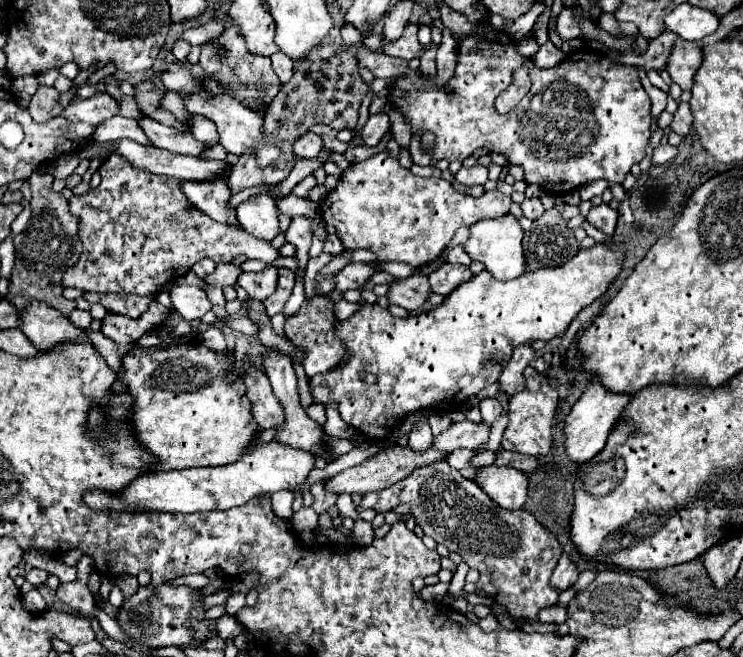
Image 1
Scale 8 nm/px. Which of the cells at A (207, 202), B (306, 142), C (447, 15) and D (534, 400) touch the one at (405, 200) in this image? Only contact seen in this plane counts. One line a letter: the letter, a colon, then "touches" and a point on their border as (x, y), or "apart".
A: apart
B: apart
C: apart
D: apart

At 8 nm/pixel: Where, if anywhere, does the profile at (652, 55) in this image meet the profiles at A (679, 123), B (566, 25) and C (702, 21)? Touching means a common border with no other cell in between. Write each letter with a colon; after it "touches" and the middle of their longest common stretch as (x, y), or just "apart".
A: apart
B: apart
C: touches (673, 32)

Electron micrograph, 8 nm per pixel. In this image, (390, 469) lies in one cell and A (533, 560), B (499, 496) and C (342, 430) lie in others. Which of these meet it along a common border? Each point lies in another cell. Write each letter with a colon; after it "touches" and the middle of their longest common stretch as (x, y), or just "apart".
A: touches (409, 475)
B: apart
C: apart

